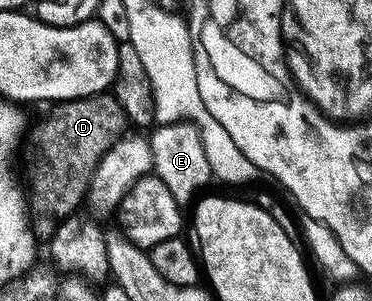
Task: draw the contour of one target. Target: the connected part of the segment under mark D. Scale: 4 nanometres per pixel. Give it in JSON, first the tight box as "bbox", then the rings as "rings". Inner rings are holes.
{"bbox":[27,92,128,239],"rings":[[[110,92],[93,94],[91,97],[77,98],[58,102],[35,126],[30,126],[31,145],[39,152],[39,161],[35,165],[35,174],[31,177],[31,187],[27,189],[27,205],[29,208],[29,229],[36,238],[50,239],[57,227],[72,213],[84,204],[87,188],[95,168],[102,157],[122,137],[128,128],[127,116],[121,111],[121,105]]]}

